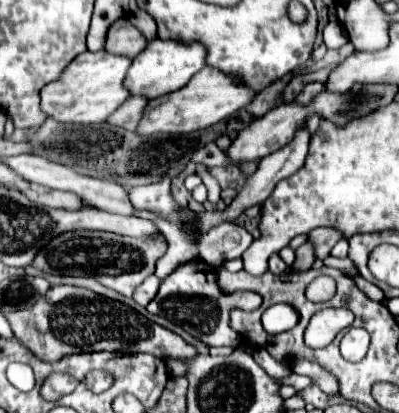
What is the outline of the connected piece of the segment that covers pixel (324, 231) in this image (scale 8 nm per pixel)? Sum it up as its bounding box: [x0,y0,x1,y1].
[308,228,342,260]

